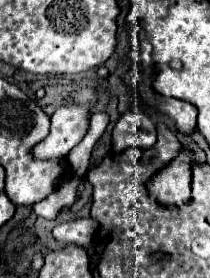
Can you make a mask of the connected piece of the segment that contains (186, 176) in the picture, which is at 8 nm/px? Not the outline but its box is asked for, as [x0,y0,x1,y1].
[148,151,194,205]

